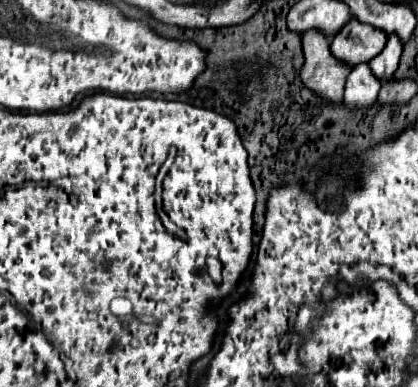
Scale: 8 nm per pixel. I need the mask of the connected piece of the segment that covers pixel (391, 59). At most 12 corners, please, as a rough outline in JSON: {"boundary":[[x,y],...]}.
{"boundary":[[387,38],[387,44],[373,62],[373,74],[391,80],[401,56],[401,38]]}

